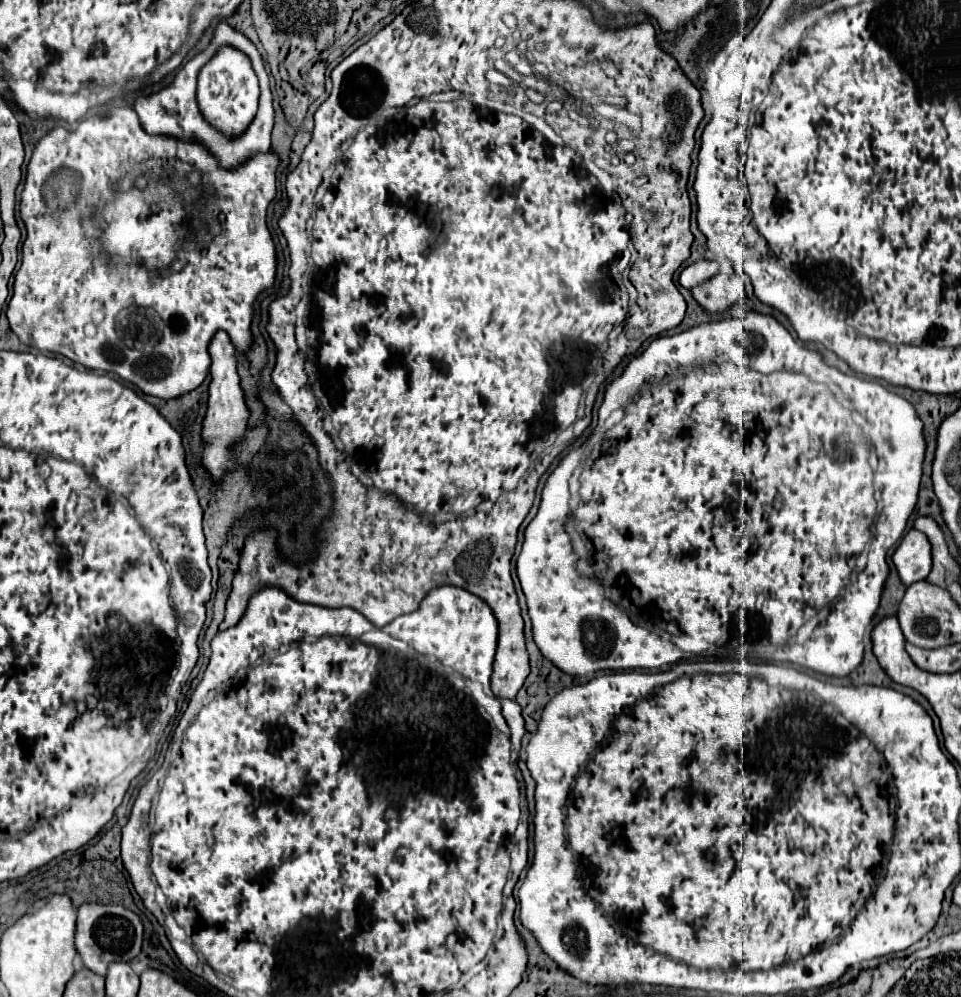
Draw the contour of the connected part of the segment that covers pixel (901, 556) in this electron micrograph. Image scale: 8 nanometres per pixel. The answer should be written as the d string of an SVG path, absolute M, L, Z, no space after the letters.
M910 529L898 545L892 561L904 585L926 579L932 569L932 545L928 537L918 529Z

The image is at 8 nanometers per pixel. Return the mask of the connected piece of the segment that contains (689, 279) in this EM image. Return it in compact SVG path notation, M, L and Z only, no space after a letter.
M700 259L692 265L688 265L686 269L682 269L680 273L680 285L686 289L692 289L694 285L700 285L702 281L710 279L712 275L716 275L720 269L720 265L716 261L708 261L708 259Z

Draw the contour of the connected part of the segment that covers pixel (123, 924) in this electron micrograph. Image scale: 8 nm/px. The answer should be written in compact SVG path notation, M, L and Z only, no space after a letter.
M84 903L78 907L78 927L76 927L76 949L82 957L86 969L96 975L106 977L108 965L112 961L130 963L142 949L142 921L140 917L122 905L98 905Z

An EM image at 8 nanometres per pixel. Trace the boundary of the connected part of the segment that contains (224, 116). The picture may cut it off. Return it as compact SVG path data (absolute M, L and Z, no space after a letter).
M220 47L200 71L198 103L204 117L212 125L218 125L224 133L242 133L242 129L246 129L246 125L254 119L258 107L258 77L250 65L250 59L234 47Z

